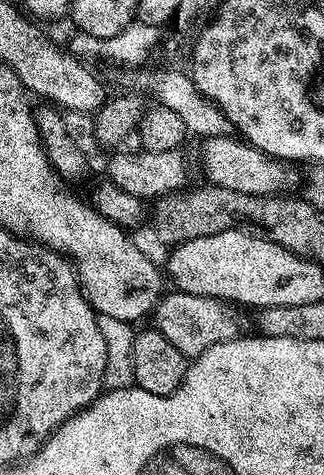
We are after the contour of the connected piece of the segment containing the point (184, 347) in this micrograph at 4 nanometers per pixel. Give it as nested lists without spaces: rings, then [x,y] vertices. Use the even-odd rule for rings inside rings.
[[[178,289],[164,294],[153,313],[154,330],[159,331],[187,360],[198,357],[209,345],[240,338],[239,315],[232,304],[213,297],[185,293]]]

